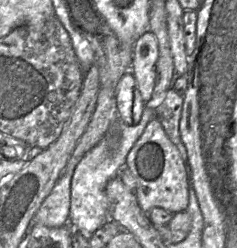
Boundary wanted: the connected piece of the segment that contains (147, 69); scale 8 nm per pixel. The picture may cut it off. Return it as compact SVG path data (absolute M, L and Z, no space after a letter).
M148 31L135 42L129 69L136 80L145 105L151 100L154 91L158 57L157 38L152 32Z

